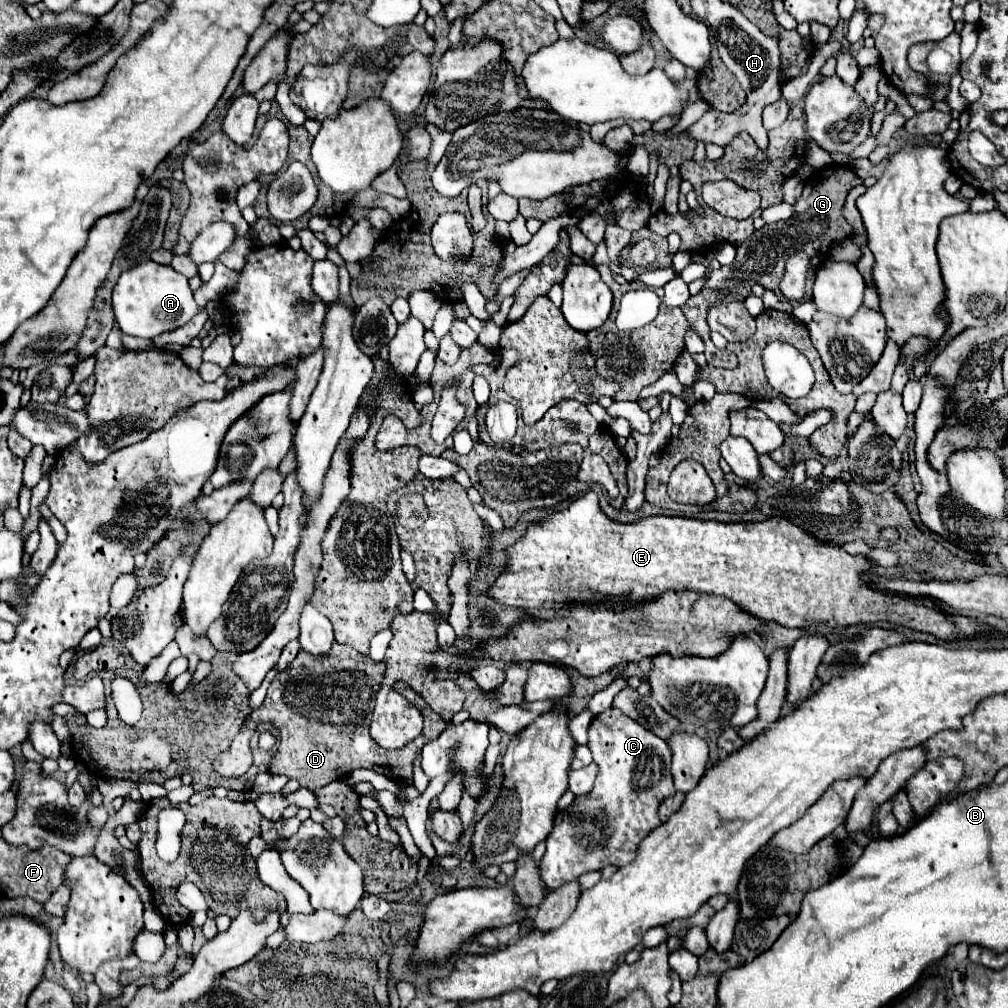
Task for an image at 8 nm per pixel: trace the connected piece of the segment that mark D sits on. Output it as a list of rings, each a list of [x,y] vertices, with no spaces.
[[[337,642],[323,658],[313,658],[301,650],[291,666],[271,680],[265,704],[247,716],[249,722],[243,724],[239,734],[245,732],[251,736],[261,722],[271,722],[281,738],[279,750],[271,762],[271,774],[293,778],[309,790],[323,788],[357,768],[371,768],[387,778],[413,784],[413,762],[421,742],[413,740],[411,750],[381,752],[381,746],[369,736],[369,704],[375,694],[373,690],[381,686],[383,676],[383,662],[373,662],[371,656],[359,654]]]

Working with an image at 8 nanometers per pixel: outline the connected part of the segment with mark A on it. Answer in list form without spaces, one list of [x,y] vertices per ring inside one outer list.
[[[149,260],[133,266],[131,270],[125,270],[119,276],[113,290],[113,310],[123,334],[151,340],[161,332],[185,326],[201,308],[197,306],[189,282],[183,274],[175,272],[171,266],[161,266]]]

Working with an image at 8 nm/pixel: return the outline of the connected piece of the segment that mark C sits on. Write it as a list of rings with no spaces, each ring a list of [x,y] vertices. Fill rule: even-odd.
[[[607,708],[599,716],[593,718],[589,726],[589,750],[593,752],[593,762],[597,764],[597,780],[589,794],[575,798],[575,802],[563,810],[557,812],[553,820],[553,830],[547,836],[547,852],[541,858],[541,876],[547,888],[555,890],[563,886],[565,882],[589,872],[589,870],[601,870],[609,864],[613,866],[625,866],[635,858],[635,850],[639,842],[661,824],[657,806],[667,794],[675,794],[673,778],[671,778],[671,750],[665,740],[651,734],[645,726],[639,722],[627,718],[617,708]]]

